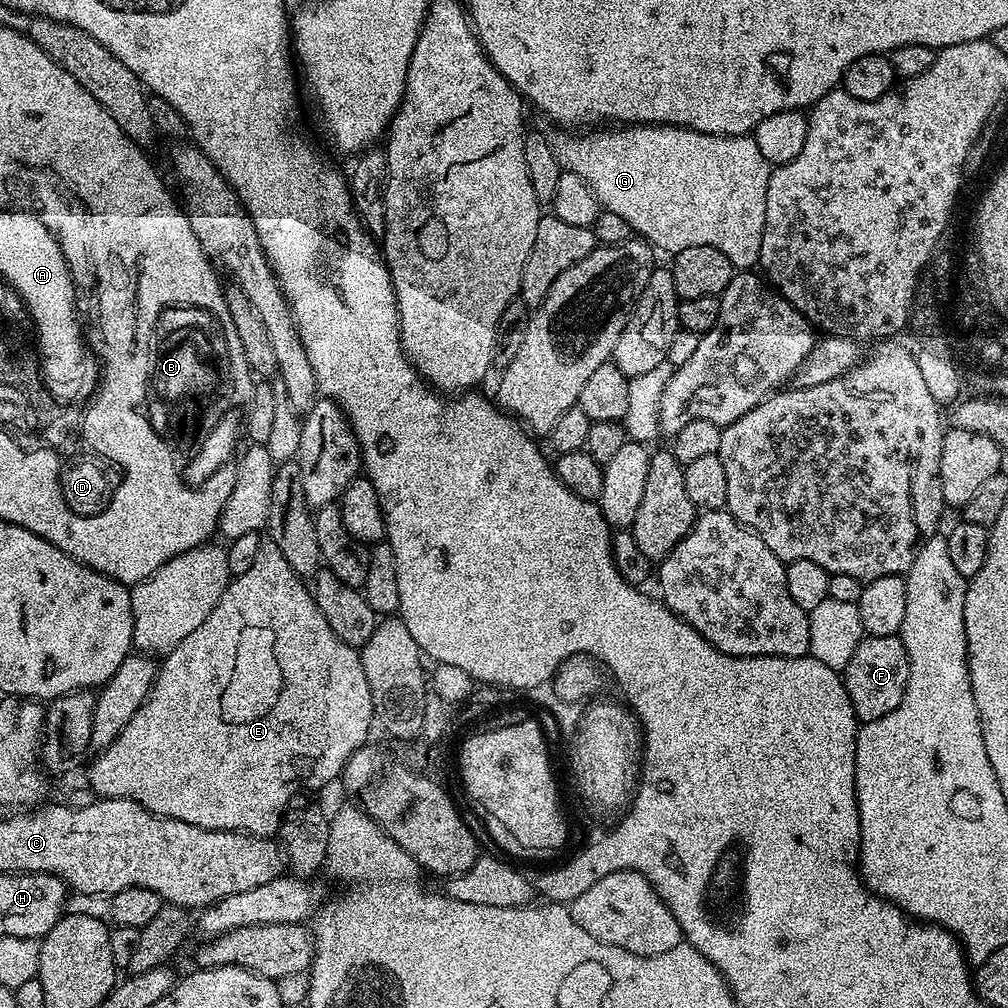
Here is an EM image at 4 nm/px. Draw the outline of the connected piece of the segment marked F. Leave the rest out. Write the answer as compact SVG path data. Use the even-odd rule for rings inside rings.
M865 635L842 673L846 694L850 694L850 702L854 706L857 721L865 724L890 714L890 710L894 710L898 702L902 702L902 694L906 694L909 674L910 666L906 646L902 646L899 635Z

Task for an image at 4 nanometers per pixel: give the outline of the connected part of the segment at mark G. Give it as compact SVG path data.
M673 124L604 126L583 134L560 135L564 136L553 135L551 142L561 169L578 174L598 198L601 209L619 214L653 249L675 254L686 246L714 246L730 258L733 269L752 270L759 265L766 226L766 186L772 168L751 135L715 136Z

